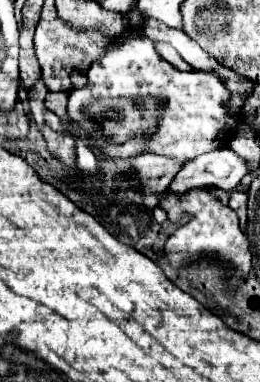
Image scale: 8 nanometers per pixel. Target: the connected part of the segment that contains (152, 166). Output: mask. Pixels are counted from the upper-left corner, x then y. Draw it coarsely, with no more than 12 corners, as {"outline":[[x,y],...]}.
{"outline":[[146,152],[132,158],[142,194],[170,188],[182,162]]}

